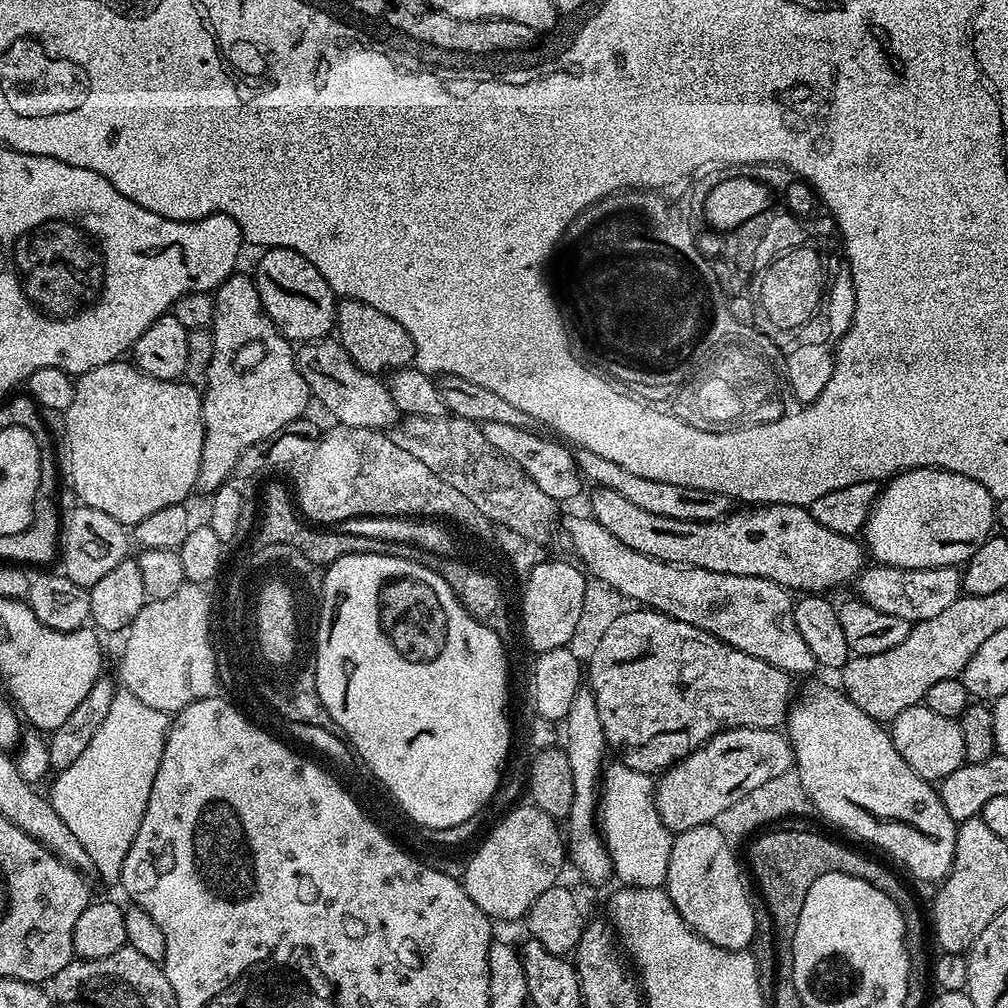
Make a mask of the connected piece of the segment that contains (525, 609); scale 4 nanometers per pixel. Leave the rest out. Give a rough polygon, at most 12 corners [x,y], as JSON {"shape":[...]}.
{"shape":[[549,559],[523,581],[533,653],[571,642],[590,594],[575,563]]}

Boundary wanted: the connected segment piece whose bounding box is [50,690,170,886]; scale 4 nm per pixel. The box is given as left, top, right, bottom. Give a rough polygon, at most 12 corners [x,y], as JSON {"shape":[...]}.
{"shape":[[117,691],[54,810],[113,886],[162,762],[165,713]]}

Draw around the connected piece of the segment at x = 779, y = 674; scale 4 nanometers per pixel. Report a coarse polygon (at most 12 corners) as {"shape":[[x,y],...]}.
{"shape":[[626,610],[586,680],[607,747],[660,774],[779,729],[789,673]]}

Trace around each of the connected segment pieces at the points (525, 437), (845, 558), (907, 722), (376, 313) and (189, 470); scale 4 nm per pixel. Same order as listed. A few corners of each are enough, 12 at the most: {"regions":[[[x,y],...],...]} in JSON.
{"regions":[[[486,422],[487,441],[557,502],[580,492],[573,449]],[[597,487],[591,519],[655,560],[828,594],[866,568],[805,506],[650,514]],[[923,702],[890,721],[894,750],[923,780],[966,763],[959,723]],[[337,303],[334,332],[364,372],[391,374],[418,356],[390,314]],[[98,366],[63,413],[62,476],[134,526],[196,488],[199,391]]]}

